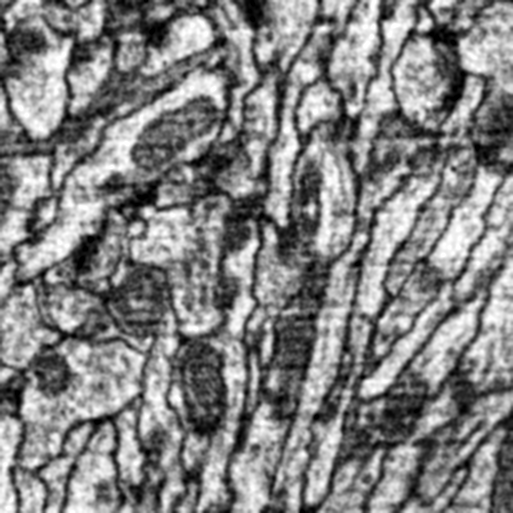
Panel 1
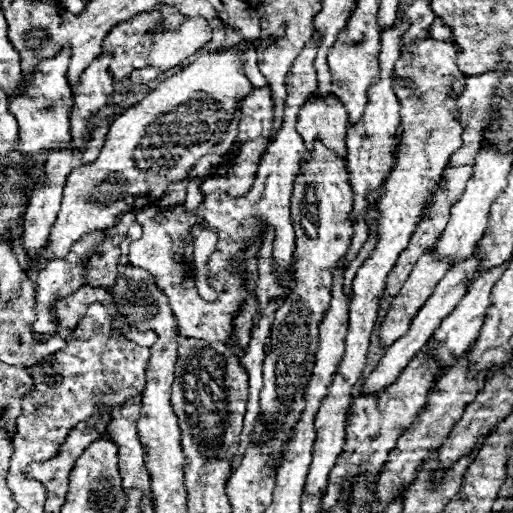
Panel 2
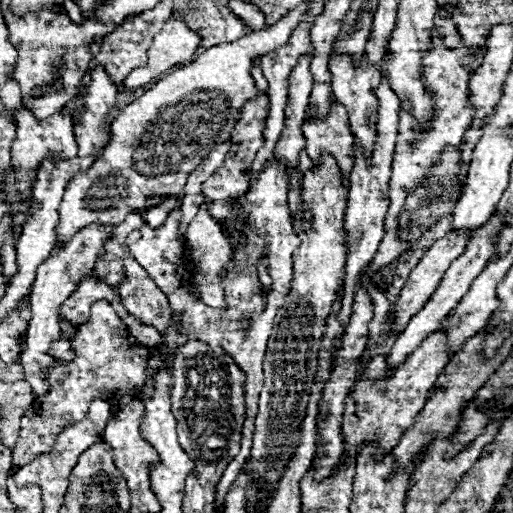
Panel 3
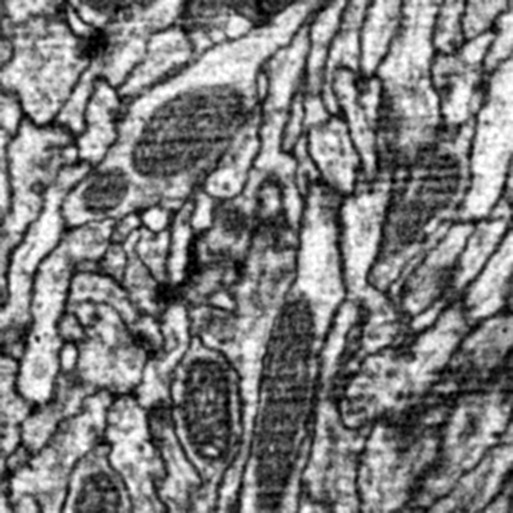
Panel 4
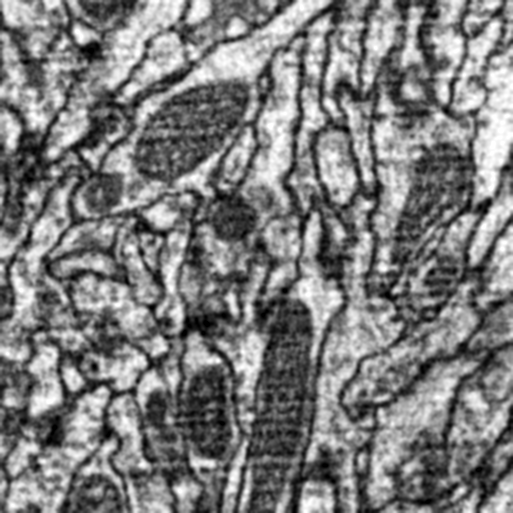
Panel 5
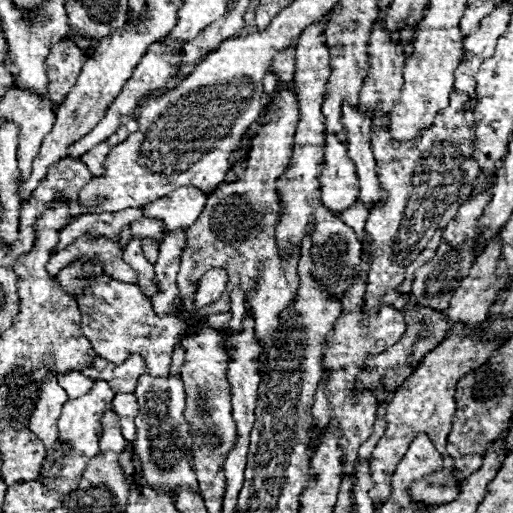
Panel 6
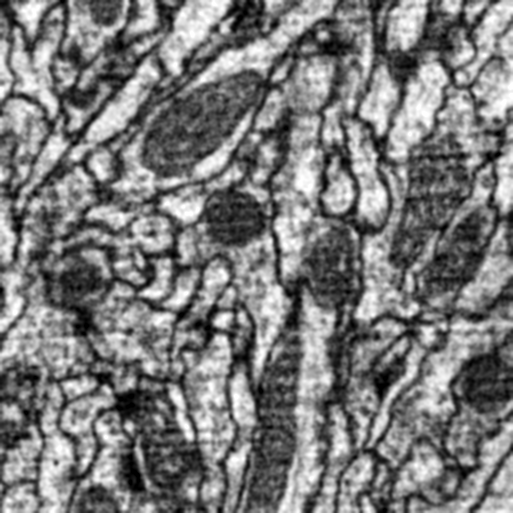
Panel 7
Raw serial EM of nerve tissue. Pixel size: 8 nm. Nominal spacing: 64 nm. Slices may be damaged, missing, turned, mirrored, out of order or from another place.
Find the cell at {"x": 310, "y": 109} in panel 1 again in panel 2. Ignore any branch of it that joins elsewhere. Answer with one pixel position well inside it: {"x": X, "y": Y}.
{"x": 323, "y": 118}

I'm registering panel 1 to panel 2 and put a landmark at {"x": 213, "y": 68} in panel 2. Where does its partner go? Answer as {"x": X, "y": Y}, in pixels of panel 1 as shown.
{"x": 213, "y": 68}

